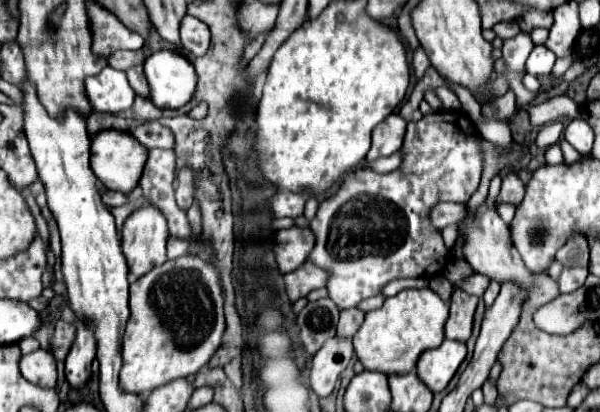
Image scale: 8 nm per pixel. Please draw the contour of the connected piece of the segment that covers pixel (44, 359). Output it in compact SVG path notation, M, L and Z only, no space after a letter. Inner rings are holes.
M43 349L23 355L21 357L21 375L37 387L53 389L57 385L57 367L55 367L53 355Z

